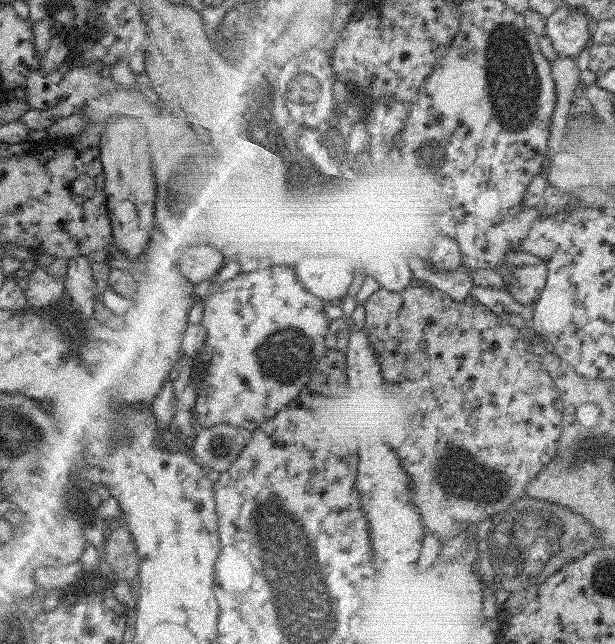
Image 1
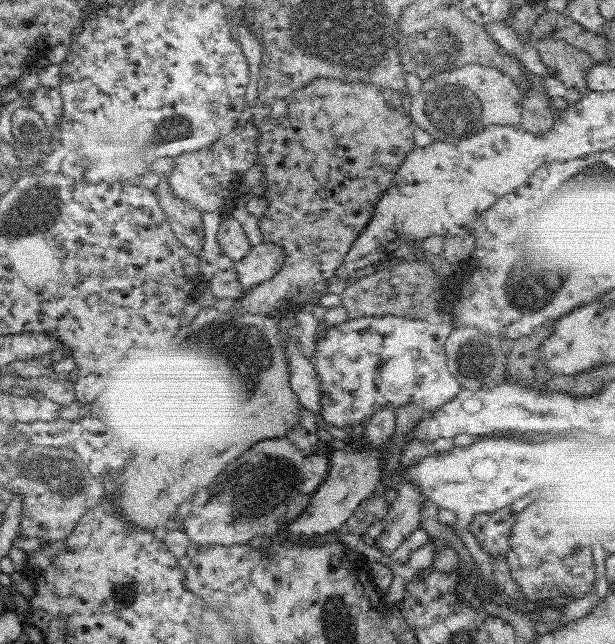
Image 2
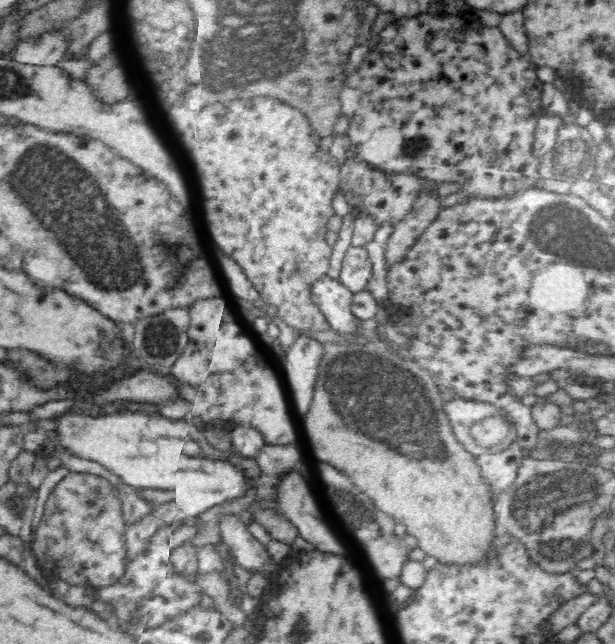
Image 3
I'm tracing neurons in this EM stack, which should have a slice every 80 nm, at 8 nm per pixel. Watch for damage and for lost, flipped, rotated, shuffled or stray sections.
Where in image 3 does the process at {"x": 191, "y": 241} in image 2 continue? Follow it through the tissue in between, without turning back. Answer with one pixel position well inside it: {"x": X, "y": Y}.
{"x": 426, "y": 207}

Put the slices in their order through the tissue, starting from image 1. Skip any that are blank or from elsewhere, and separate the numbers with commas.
1, 3, 2

